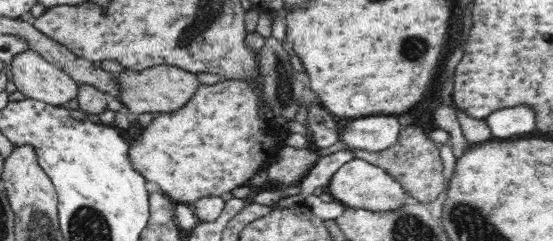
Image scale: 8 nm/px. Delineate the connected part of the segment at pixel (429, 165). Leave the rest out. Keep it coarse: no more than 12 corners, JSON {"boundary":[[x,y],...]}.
{"boundary":[[422,126],[402,127],[384,150],[346,142],[322,154],[351,152],[381,166],[412,199],[436,200],[447,188],[440,145]]}

